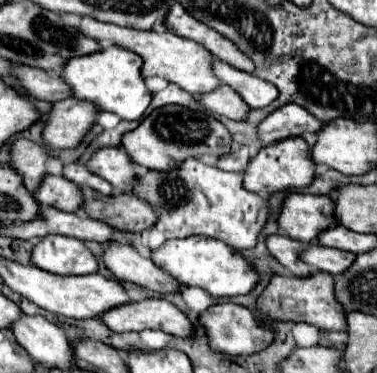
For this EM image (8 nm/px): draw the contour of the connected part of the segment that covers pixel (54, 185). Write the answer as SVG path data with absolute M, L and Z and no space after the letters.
M47 175L35 197L43 207L57 207L65 213L77 213L83 203L81 187L63 175Z

